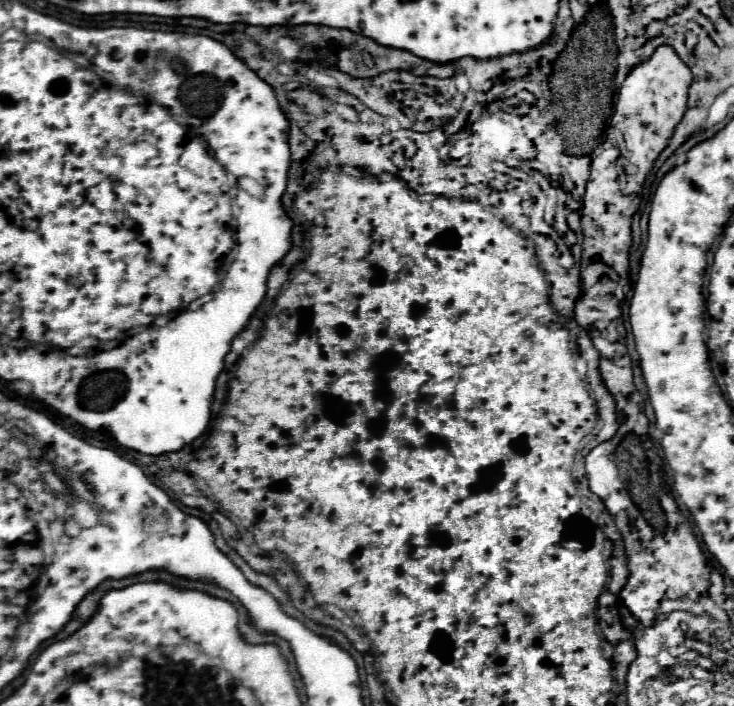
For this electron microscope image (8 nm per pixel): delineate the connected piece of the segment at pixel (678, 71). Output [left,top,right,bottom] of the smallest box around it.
[611,46,693,154]

